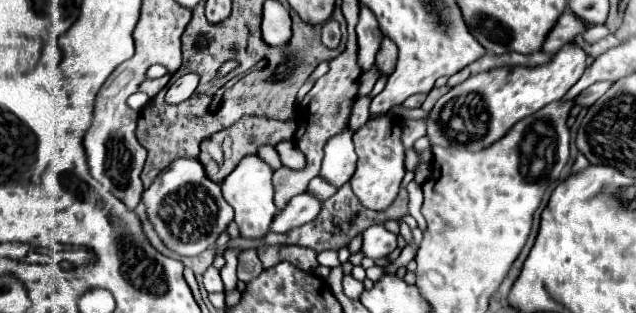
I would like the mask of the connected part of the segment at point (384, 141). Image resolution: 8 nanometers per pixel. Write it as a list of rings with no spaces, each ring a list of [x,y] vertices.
[[[381,115],[381,117],[369,119],[353,135],[359,161],[357,161],[357,171],[349,183],[351,183],[357,199],[361,201],[361,205],[365,205],[367,209],[385,211],[385,207],[389,207],[395,201],[399,187],[401,187],[401,181],[407,173],[401,131],[395,129],[395,125],[397,125],[397,119],[393,119],[391,115]]]

